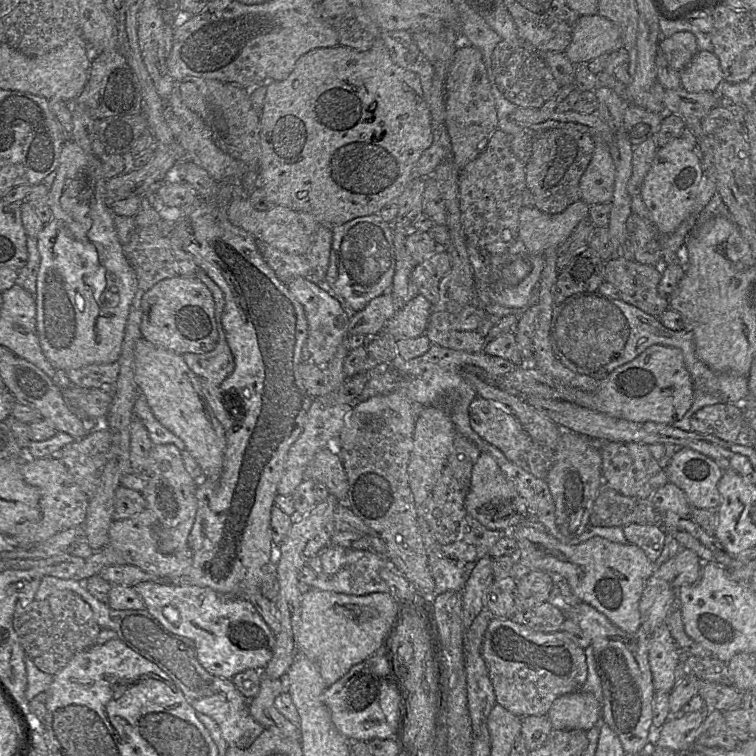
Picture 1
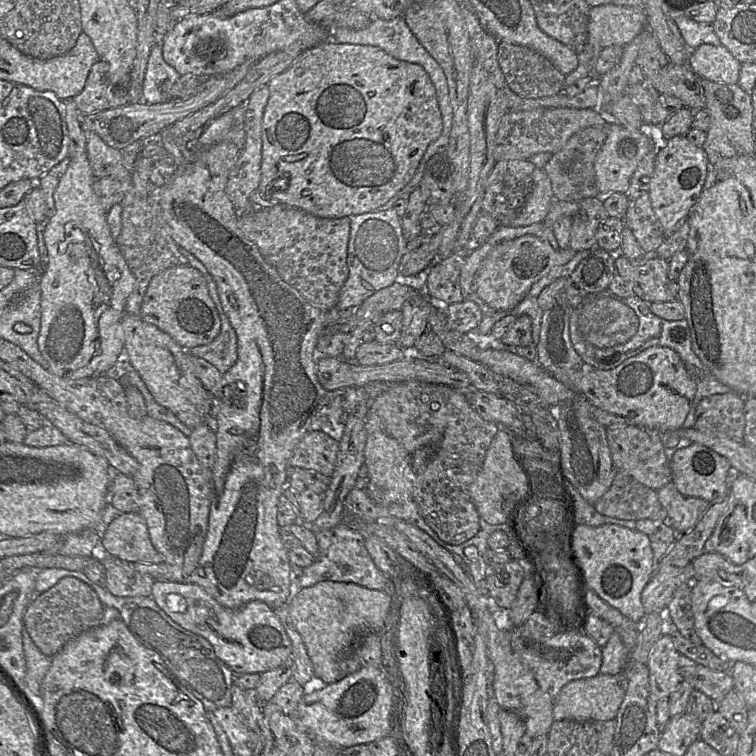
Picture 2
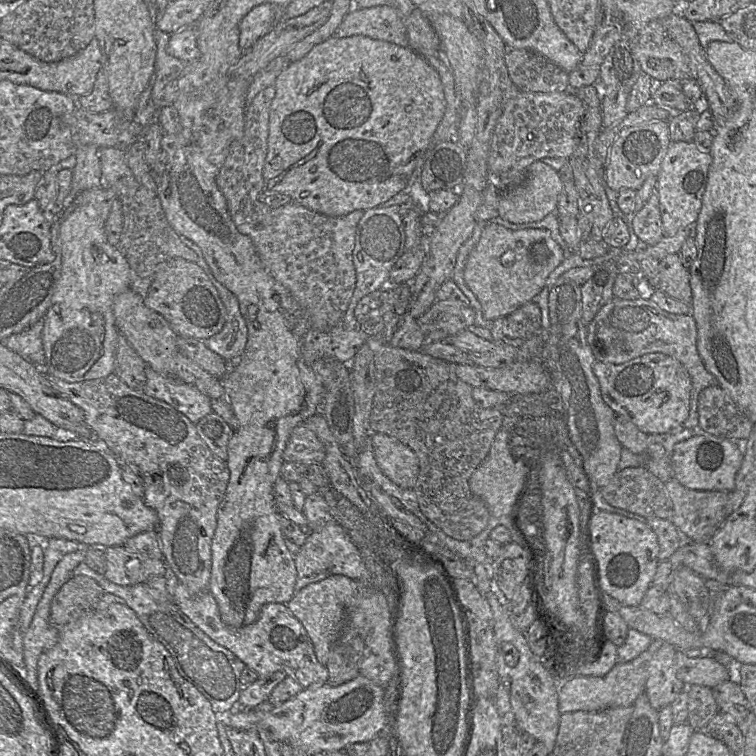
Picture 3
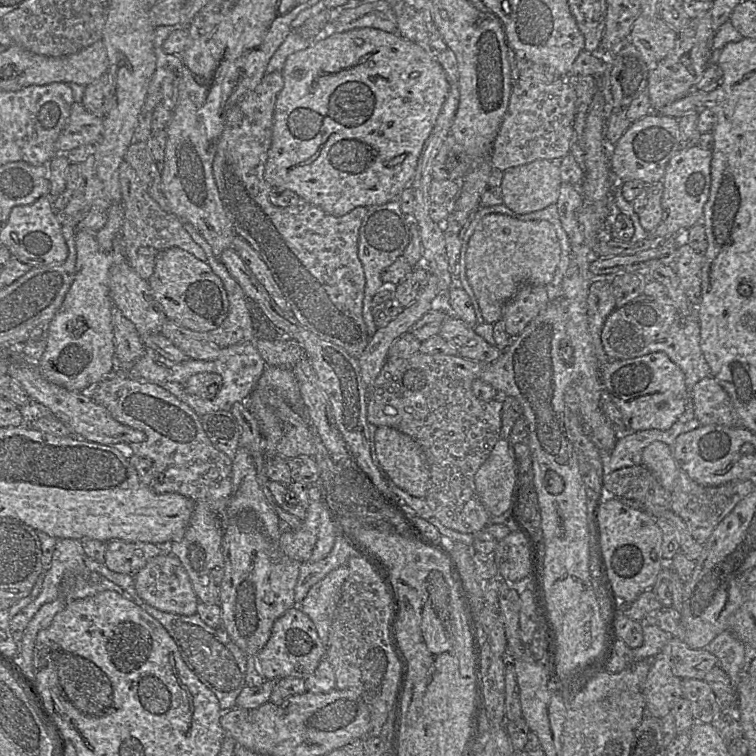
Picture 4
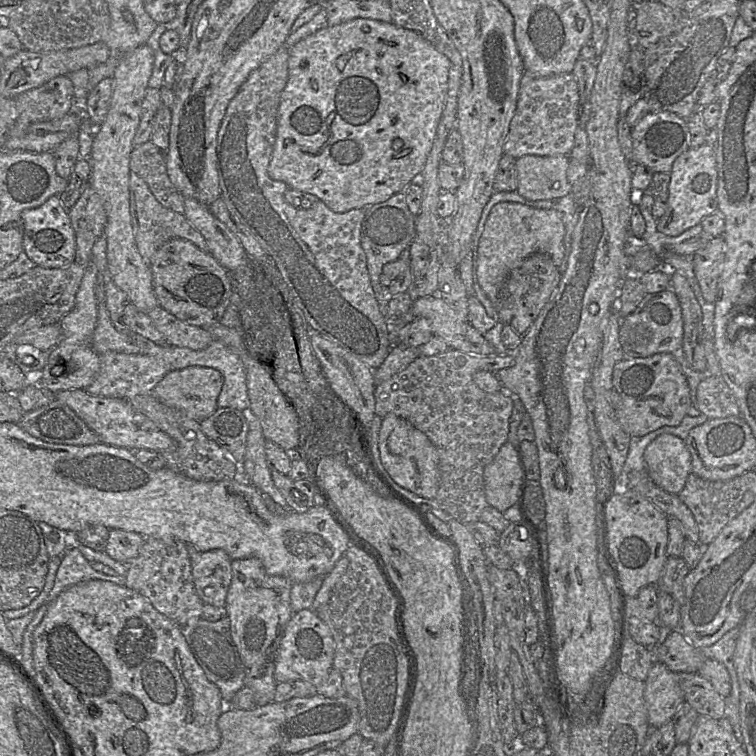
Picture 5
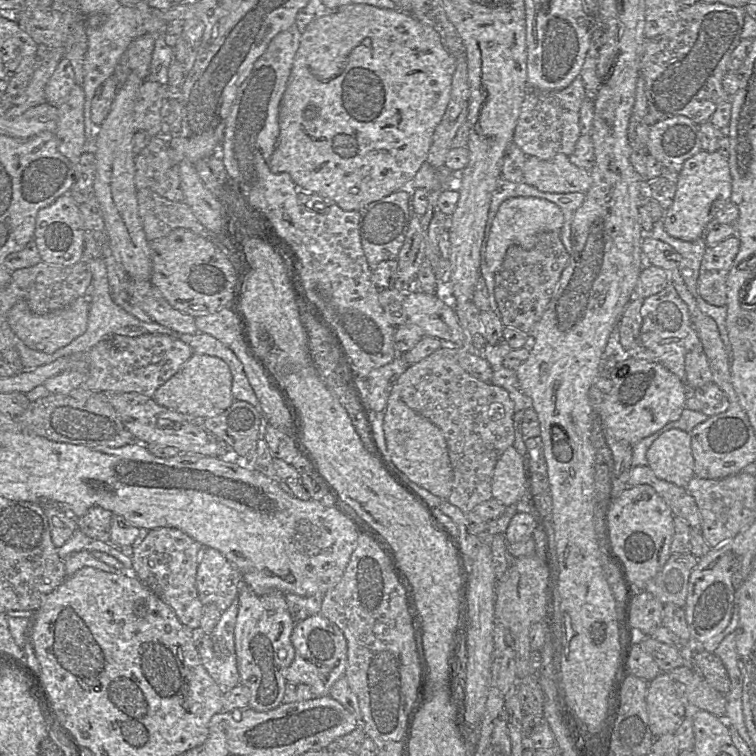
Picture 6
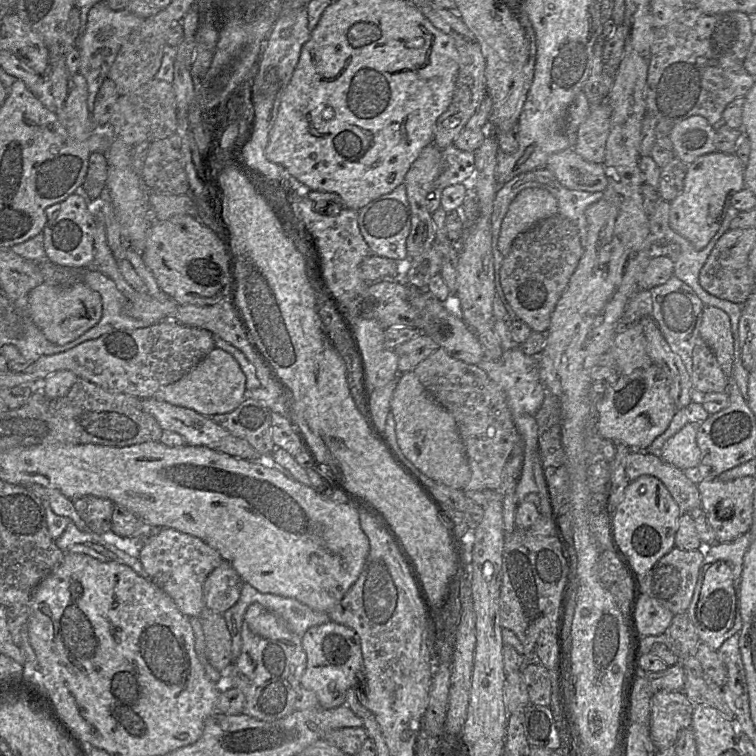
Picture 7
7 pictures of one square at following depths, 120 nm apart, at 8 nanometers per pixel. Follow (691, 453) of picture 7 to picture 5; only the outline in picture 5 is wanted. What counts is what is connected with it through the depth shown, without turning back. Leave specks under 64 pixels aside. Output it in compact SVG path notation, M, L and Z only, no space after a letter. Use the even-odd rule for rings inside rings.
M661 434L645 448L645 469L652 481L664 491L678 494L691 473L691 456L684 440Z

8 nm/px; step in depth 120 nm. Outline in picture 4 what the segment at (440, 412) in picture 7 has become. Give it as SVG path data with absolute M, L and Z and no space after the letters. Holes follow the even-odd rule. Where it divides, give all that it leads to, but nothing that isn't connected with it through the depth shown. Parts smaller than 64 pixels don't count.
M377 427L375 433L377 459L393 482L415 497L425 498L430 487L430 471L422 447L409 435L388 427Z

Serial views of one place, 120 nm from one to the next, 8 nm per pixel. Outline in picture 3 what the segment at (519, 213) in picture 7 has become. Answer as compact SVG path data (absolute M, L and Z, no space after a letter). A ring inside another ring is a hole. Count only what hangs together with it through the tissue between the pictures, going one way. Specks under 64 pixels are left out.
M488 224L468 256L464 281L481 304L486 319L493 321L531 301L564 258L565 252L546 229L510 230Z

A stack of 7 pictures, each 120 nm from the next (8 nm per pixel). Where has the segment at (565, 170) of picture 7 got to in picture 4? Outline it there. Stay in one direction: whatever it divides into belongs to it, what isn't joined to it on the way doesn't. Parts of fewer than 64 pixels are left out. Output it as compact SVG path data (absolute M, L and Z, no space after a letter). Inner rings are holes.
M551 160L512 167L504 172L502 204L517 214L544 209L556 203L561 184L560 167Z

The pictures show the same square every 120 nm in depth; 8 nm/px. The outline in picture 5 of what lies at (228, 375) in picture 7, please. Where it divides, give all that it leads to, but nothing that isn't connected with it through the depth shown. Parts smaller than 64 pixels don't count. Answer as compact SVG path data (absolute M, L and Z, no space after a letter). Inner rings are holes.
M190 366L169 371L153 390L154 396L165 405L182 411L191 419L201 421L212 415L217 407L217 398L223 385L222 374L210 367Z

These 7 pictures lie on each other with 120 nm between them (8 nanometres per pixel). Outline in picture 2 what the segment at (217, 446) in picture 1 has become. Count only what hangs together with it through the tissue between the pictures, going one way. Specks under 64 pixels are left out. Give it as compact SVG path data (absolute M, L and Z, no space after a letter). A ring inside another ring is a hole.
M124 314L121 326L124 334L122 359L139 374L155 402L170 410L190 429L206 423L216 431L217 420L210 416L212 397L195 376L188 352L168 334L144 322L139 316Z

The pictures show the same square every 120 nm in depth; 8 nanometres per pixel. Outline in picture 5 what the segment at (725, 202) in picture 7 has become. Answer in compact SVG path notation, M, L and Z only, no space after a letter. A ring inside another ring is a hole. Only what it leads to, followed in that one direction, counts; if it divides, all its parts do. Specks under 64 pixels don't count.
M704 144L689 148L679 155L672 165L667 209L657 220L657 230L668 236L678 236L699 224L705 217L718 212L717 183L716 153L713 146Z

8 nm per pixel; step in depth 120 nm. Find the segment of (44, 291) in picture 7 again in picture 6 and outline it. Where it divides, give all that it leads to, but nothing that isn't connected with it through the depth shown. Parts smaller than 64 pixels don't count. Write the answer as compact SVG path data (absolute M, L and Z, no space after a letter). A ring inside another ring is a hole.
M87 296L79 297L69 306L44 315L33 313L28 304L24 300L21 300L9 311L7 321L13 333L26 346L33 350L52 354L70 344L86 331L89 310L90 300Z

